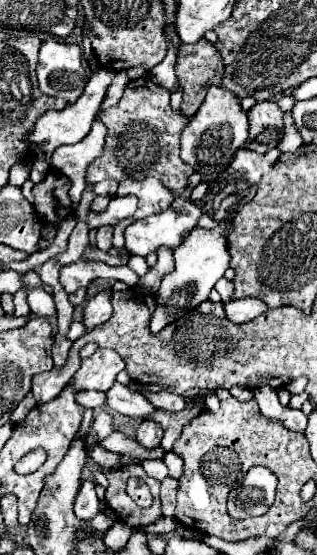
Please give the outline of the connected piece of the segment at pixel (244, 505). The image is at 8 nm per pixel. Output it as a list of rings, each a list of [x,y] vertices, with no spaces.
[[[262,466],[250,468],[242,482],[230,490],[228,512],[234,520],[246,520],[252,516],[262,516],[274,502],[276,476]]]

